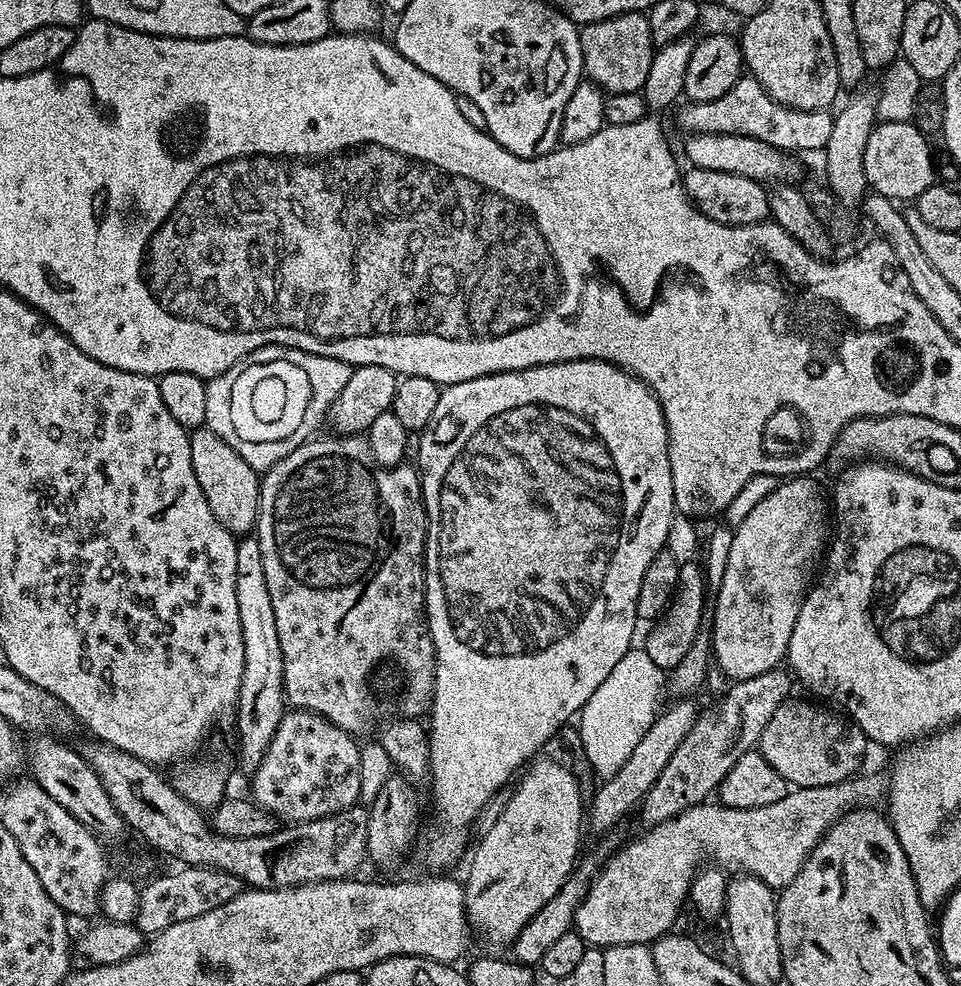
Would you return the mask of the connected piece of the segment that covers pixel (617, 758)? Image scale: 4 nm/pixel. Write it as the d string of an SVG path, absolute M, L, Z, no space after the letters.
M633 646L629 648L626 654L622 654L619 662L614 662L614 670L610 670L609 676L602 681L602 686L598 686L598 690L594 690L594 694L590 694L586 706L578 714L578 721L580 720L578 731L584 747L585 757L597 777L600 775L600 778L607 778L618 774L618 769L626 763L626 758L630 758L634 746L638 746L642 734L646 734L646 730L650 730L650 726L655 722L662 708L660 695L665 695L665 692L665 669L654 666L650 654L646 654L643 647Z

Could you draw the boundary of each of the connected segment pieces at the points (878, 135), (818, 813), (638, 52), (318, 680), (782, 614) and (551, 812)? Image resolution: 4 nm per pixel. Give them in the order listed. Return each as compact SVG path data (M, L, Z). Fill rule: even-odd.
M880 122L873 128L870 134L870 142L866 142L866 178L868 179L869 189L886 198L897 202L915 201L916 197L922 194L934 183L932 176L932 148L928 145L929 137L925 133L917 130L916 125L911 122Z
M864 775L821 788L790 790L779 802L770 802L770 806L728 808L719 802L703 802L660 825L654 825L642 834L645 836L630 841L621 852L616 852L609 860L607 858L603 861L602 867L592 877L584 901L577 908L574 931L584 939L585 945L601 950L630 943L651 945L652 941L673 931L672 923L675 922L680 907L683 904L685 907L692 880L705 862L728 870L736 868L732 870L740 874L757 876L774 890L785 888L790 882L794 882L794 878L798 878L798 872L802 870L806 858L828 833L835 820L841 820L853 808L876 806L879 805L879 800L881 803L886 792L885 781L876 776Z
M627 12L614 18L585 24L580 28L580 45L584 76L605 93L626 94L640 92L650 74L654 45L650 34L650 22L642 12Z
M331 434L324 436L321 440L309 438L303 444L297 444L293 452L288 453L286 458L282 458L274 467L267 469L263 473L260 482L260 513L256 519L254 535L258 546L262 546L262 567L266 569L266 587L270 590L270 602L274 605L274 623L278 625L278 643L282 646L282 670L284 671L284 698L292 708L301 708L307 712L318 714L334 726L346 730L353 736L363 737L363 732L368 732L372 727L375 729L381 722L389 721L393 718L411 717L420 718L431 709L432 691L434 690L434 674L436 673L436 655L434 654L434 642L428 629L428 617L424 606L424 543L428 540L428 514L424 510L424 490L420 486L419 471L411 463L403 462L395 468L384 468L375 461L374 454L371 453L371 446L367 439L360 434Z
M805 474L777 483L774 491L766 494L766 498L762 498L762 502L758 502L758 506L754 506L754 510L750 510L750 514L746 514L746 518L742 518L742 522L735 525L733 542L730 545L730 556L726 563L725 577L722 578L721 588L714 594L716 609L713 612L711 609L710 612L711 655L714 657L715 667L717 664L726 675L732 676L731 679L733 681L754 678L755 675L760 675L764 671L770 671L777 667L788 655L790 634L794 634L794 622L798 622L798 610L802 610L802 602L808 597L808 589L814 583L818 565L821 563L822 557L830 544L830 504L826 499L826 492L820 489L819 482L812 479L816 478Z
M533 759L527 765L526 771L519 777L520 785L513 787L513 797L498 815L498 822L494 822L489 832L479 837L480 845L472 856L468 877L462 880L464 912L468 915L471 931L492 944L511 945L522 926L526 926L538 910L542 910L546 902L558 894L577 867L581 855L580 824L582 828L586 820L586 806L580 802L582 789L579 781L573 776L571 767L564 765L563 768L556 760L540 759Z

